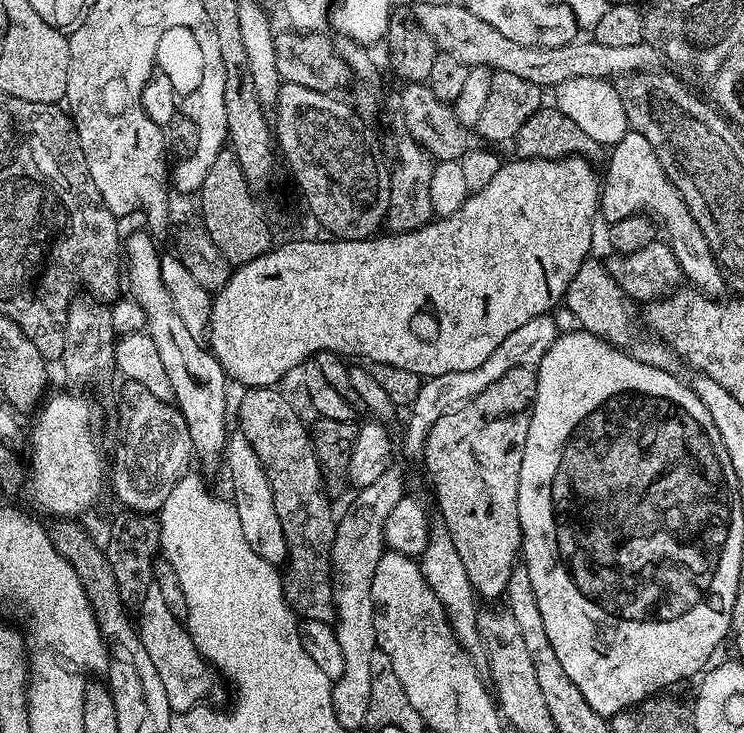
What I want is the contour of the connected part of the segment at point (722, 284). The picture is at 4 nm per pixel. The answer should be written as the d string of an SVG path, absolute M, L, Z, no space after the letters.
M630 130L617 144L611 145L607 164L608 169L602 172L599 215L603 219L605 216L608 224L616 224L627 216L664 212L664 224L672 235L672 253L680 264L683 279L699 291L713 298L719 297L719 292L726 288L726 277L716 263L711 244L704 238L704 229L692 217L682 194L670 182L658 154L654 154L654 146L650 146L642 134Z

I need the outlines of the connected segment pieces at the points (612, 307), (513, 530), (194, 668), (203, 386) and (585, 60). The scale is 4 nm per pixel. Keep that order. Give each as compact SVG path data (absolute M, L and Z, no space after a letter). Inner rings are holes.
M589 258L584 261L578 274L574 274L568 287L568 293L563 298L563 303L568 304L573 318L580 323L577 325L583 331L593 332L617 348L627 349L631 356L636 360L641 360L644 364L675 373L678 357L663 340L659 338L647 340L644 336L632 340L632 335L636 332L636 316L632 313L633 305L629 303L627 294L620 289L618 282L614 282L614 278L608 273L607 267L603 263L595 264L594 260Z
M515 368L506 374L502 374L502 378L498 378L498 382L494 382L490 386L486 386L486 390L479 392L473 400L467 400L460 407L452 409L451 412L443 412L438 418L438 422L434 422L434 426L430 430L430 434L424 447L422 455L424 455L424 468L428 471L428 476L432 479L432 488L436 491L436 504L440 507L440 516L442 526L450 534L450 538L454 542L454 546L458 550L458 555L462 558L462 566L466 566L466 578L470 578L472 587L476 590L477 597L488 599L488 602L496 602L496 600L505 595L508 591L508 583L510 582L510 574L512 569L517 567L518 557L522 552L522 537L520 534L520 523L518 522L518 482L520 481L520 471L522 470L522 454L526 450L526 434L530 434L530 418L532 417L532 404L536 400L536 374L532 368Z
M148 587L146 598L142 598L142 604L138 609L138 615L138 631L142 638L142 646L146 646L146 654L150 654L154 667L162 677L162 687L166 690L166 698L170 698L173 713L185 712L195 704L207 701L207 696L216 688L217 673L200 655L182 621L170 614L169 607L165 605L161 591L157 587Z
M141 230L141 232L136 232L132 237L127 237L126 240L126 288L130 291L131 299L136 300L140 306L142 306L142 310L146 314L146 333L154 340L155 348L158 350L159 357L162 358L162 363L166 366L167 377L170 378L170 386L172 387L172 395L174 397L174 403L177 408L179 408L180 413L182 414L182 418L188 424L188 429L190 430L190 438L192 439L192 447L194 449L195 455L197 457L200 456L220 456L224 451L224 441L228 439L228 433L230 431L230 425L227 424L224 419L227 416L230 416L230 408L228 412L228 388L230 381L227 376L225 376L224 371L222 370L222 366L219 362L216 361L215 356L212 355L211 351L194 334L190 334L190 330L186 330L186 322L182 322L182 317L178 315L178 310L174 308L174 302L170 298L170 294L166 290L166 282L162 282L162 266L160 265L160 257L161 253L159 251L156 252L156 244L157 241L153 239L151 235L147 231Z
M463 3L420 4L416 8L414 20L426 34L434 38L439 51L454 54L458 62L474 68L491 68L497 72L518 74L518 78L526 78L526 82L541 86L555 86L570 78L607 80L631 72L650 72L657 67L657 49L647 42L638 46L602 46L591 38L577 38L566 46L553 48L521 46L503 34L498 34L494 26L482 22L482 18L475 16Z

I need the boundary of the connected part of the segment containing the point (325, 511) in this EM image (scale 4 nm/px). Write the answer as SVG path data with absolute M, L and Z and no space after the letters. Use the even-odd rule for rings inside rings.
M279 387L250 388L240 400L240 409L235 409L234 416L240 419L238 431L254 446L254 454L270 478L270 490L274 494L274 510L278 510L278 522L282 522L282 534L288 547L288 559L282 568L284 581L284 601L291 606L297 617L306 620L336 619L334 594L332 593L332 547L336 534L337 513L332 513L328 505L329 493L322 487L320 463L316 457L316 446L312 442L309 425L300 421L296 408L280 393Z

